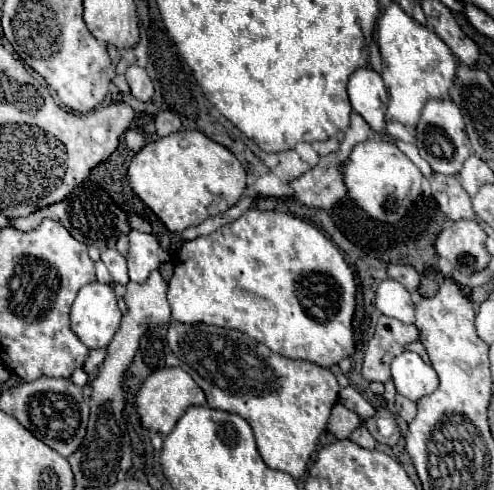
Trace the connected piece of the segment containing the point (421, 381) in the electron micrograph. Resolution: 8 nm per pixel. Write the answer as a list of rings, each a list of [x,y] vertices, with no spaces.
[[[403,351],[397,359],[393,359],[391,371],[397,393],[411,401],[419,401],[439,387],[439,377],[435,369],[413,351]]]

